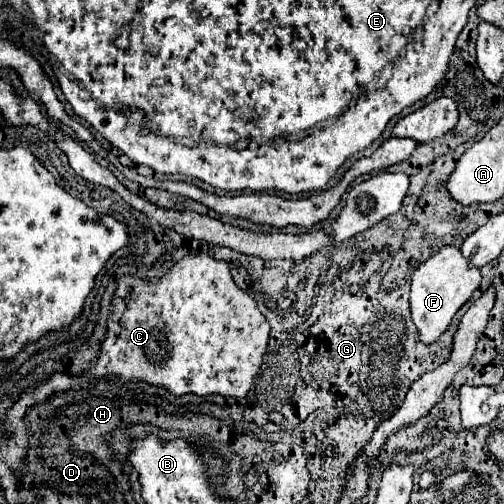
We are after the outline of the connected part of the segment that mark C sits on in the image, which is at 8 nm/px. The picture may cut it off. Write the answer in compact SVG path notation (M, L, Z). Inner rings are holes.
M187 254L157 280L135 276L123 276L119 280L107 318L107 334L93 360L93 378L115 376L125 382L143 380L167 386L177 396L187 392L199 396L215 392L243 398L261 368L267 340L269 322L259 312L255 300L233 282L229 266L209 254Z

